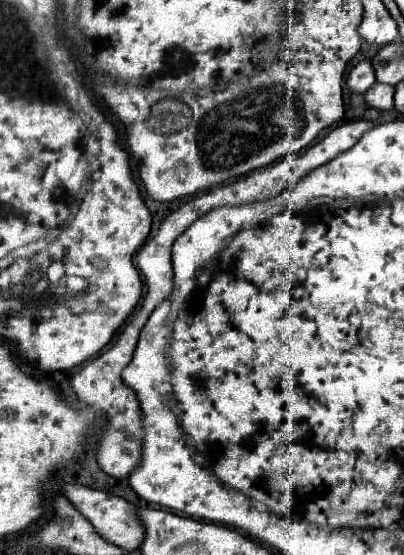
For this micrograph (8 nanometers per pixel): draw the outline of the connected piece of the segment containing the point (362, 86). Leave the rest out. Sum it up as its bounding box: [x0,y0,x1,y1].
[347,61,375,93]

